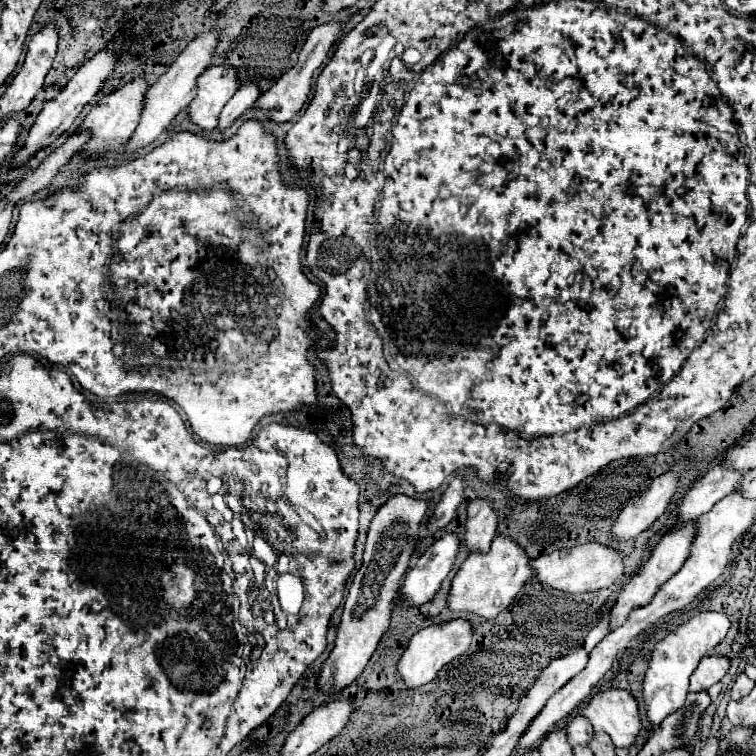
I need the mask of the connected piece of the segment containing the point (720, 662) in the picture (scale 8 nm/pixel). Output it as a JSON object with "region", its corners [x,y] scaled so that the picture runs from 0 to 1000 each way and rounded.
{"region":[[[931,868],[913,894],[913,915],[937,913],[942,905],[952,902],[966,884],[966,873],[960,868]]]}

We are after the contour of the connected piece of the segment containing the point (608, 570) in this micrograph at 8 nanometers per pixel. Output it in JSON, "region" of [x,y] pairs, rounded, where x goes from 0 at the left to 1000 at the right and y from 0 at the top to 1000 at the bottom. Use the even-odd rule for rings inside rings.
{"region":[[[778,717],[762,725],[714,735],[704,741],[704,751],[709,754],[709,762],[717,772],[725,772],[735,780],[746,780],[757,786],[786,783],[786,780],[796,780],[815,772],[825,762],[825,733],[794,717]]]}

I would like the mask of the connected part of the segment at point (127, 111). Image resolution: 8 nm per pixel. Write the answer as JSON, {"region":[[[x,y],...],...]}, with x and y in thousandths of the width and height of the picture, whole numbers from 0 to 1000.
{"region":[[[183,101],[175,108],[169,108],[167,114],[132,130],[132,135],[116,148],[116,153],[106,164],[106,172],[122,172],[122,183],[111,193],[111,198],[116,204],[146,201],[146,198],[153,198],[159,190],[172,185],[172,180],[177,177],[177,169],[183,167],[183,159],[188,153],[188,143],[190,143],[190,132],[193,132],[190,124],[196,116],[198,116],[198,111],[193,108],[193,103]]]}

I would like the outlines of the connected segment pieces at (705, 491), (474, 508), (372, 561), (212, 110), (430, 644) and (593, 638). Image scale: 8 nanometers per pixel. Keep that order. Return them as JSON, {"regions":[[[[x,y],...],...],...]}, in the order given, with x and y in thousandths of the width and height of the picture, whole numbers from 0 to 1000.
{"regions":[[[[958,614],[939,619],[905,656],[902,669],[897,672],[897,688],[921,688],[923,683],[939,677],[950,661],[976,646],[984,627],[987,624],[971,624],[971,619],[960,619]]],[[[630,659],[619,669],[616,685],[616,722],[627,730],[643,730],[656,709],[659,698],[659,677],[651,672],[648,659]]],[[[524,653],[513,659],[513,664],[505,667],[500,677],[495,680],[484,706],[479,749],[466,767],[458,799],[455,799],[455,812],[447,828],[442,860],[437,862],[434,873],[426,878],[426,889],[421,897],[421,907],[426,913],[431,915],[452,913],[463,902],[468,902],[479,892],[481,881],[487,878],[505,839],[513,833],[521,796],[526,791],[532,765],[540,754],[542,738],[550,728],[556,690],[563,685],[563,677],[566,677],[563,661],[553,661],[540,653]]],[[[296,85],[275,90],[262,103],[262,127],[249,140],[254,161],[267,172],[283,172],[294,143],[315,116],[315,95],[310,90],[299,90]]],[[[603,817],[603,820],[595,820],[595,823],[563,828],[561,833],[550,836],[542,844],[542,852],[540,852],[537,862],[532,865],[532,870],[526,876],[526,892],[532,894],[532,899],[537,902],[540,910],[566,905],[569,899],[577,897],[582,884],[587,884],[593,876],[598,876],[601,870],[606,870],[608,865],[614,865],[622,857],[624,841],[627,841],[627,828],[624,828],[622,820],[614,820],[614,817]]],[[[799,810],[796,812],[796,820],[778,836],[778,841],[775,841],[775,847],[772,847],[772,857],[775,857],[775,862],[783,862],[783,857],[802,841],[802,836],[804,836],[804,810]]]]}

